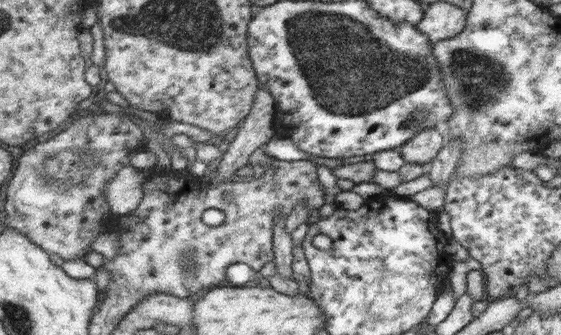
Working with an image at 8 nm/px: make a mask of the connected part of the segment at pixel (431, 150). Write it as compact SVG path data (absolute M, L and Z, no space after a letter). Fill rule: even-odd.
M434 128L419 131L408 142L399 147L405 163L430 163L444 144L444 136Z

